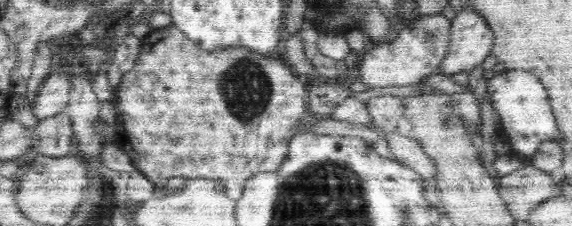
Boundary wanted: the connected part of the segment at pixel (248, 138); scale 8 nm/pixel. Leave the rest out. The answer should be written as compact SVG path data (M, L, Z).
M172 24L165 28L151 29L141 39L141 44L140 54L136 59L135 65L123 75L117 89L118 99L115 107L117 115L114 125L114 143L127 153L135 169L149 179L157 193L164 191L167 180L173 177L185 177L189 180L203 178L223 182L224 187L226 187L226 195L232 201L237 202L243 194L245 182L250 177L259 173L279 170L280 165L286 160L289 141L299 133L308 109L308 86L301 82L300 77L291 68L288 68L286 63L243 47L227 47L219 49L219 51L205 51Z

